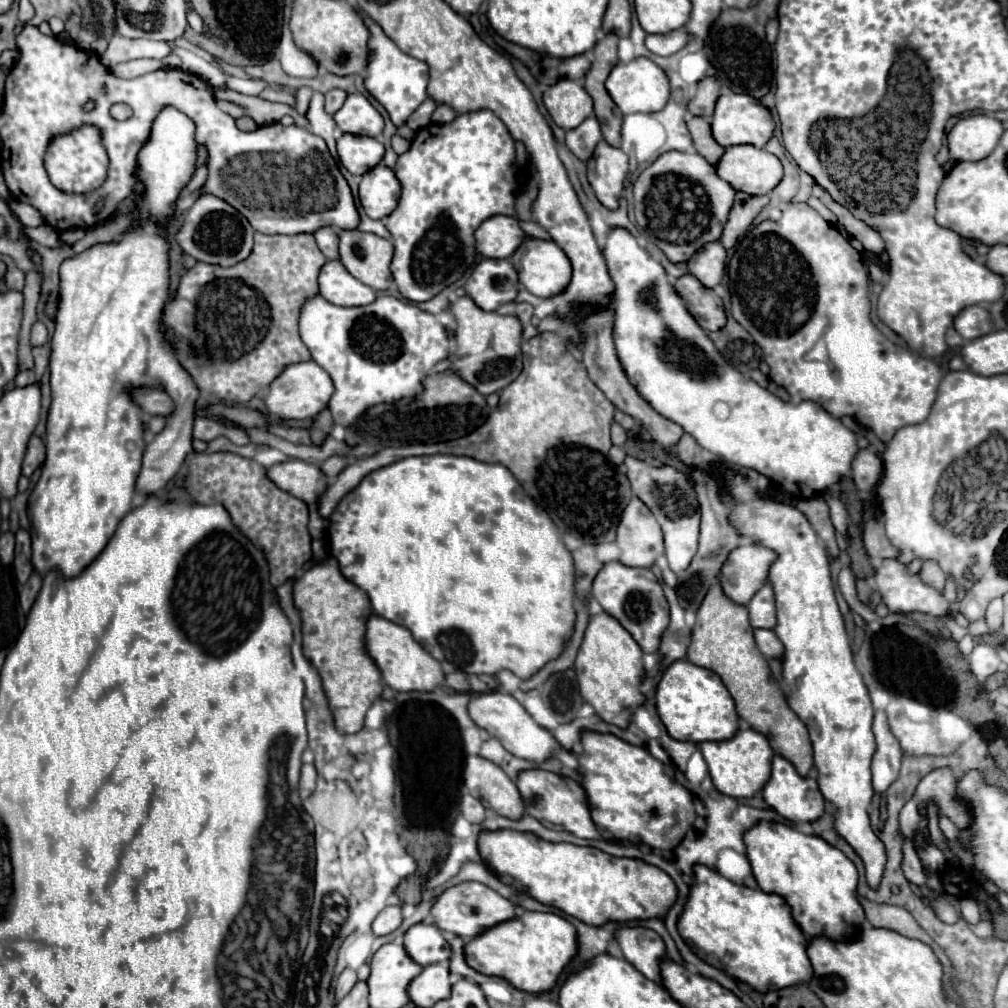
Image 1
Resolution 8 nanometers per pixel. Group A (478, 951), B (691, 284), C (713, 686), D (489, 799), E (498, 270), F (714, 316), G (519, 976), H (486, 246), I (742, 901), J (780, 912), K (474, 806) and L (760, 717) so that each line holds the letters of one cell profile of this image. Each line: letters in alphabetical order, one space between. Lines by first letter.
A G
B F
C
D
E
H
I J
K
L

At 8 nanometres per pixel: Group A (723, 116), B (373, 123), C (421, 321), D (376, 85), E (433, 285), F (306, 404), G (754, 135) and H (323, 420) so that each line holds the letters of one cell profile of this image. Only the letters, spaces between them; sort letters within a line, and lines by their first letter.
A G
B
C
D
E
F
H

